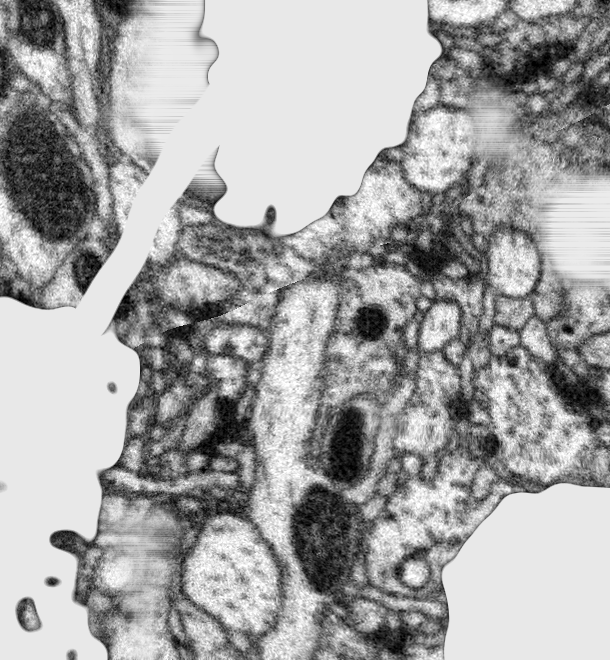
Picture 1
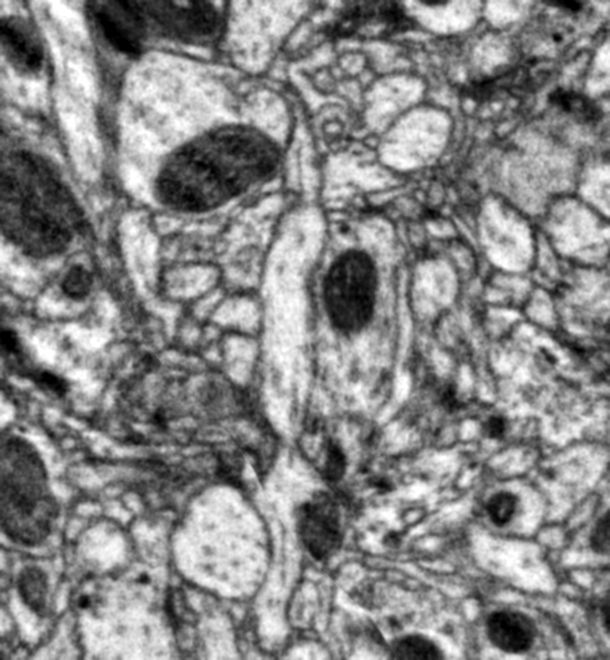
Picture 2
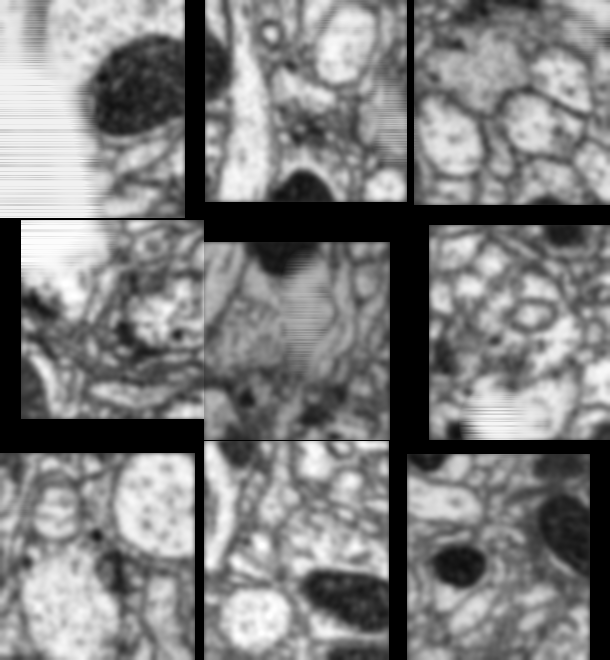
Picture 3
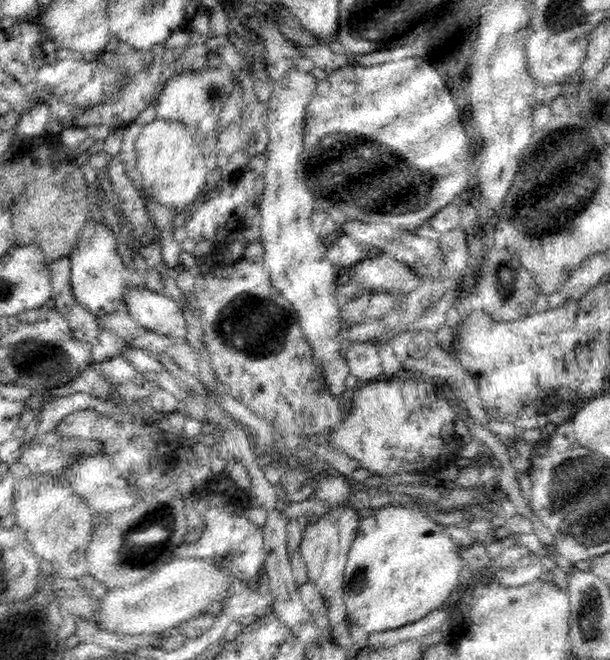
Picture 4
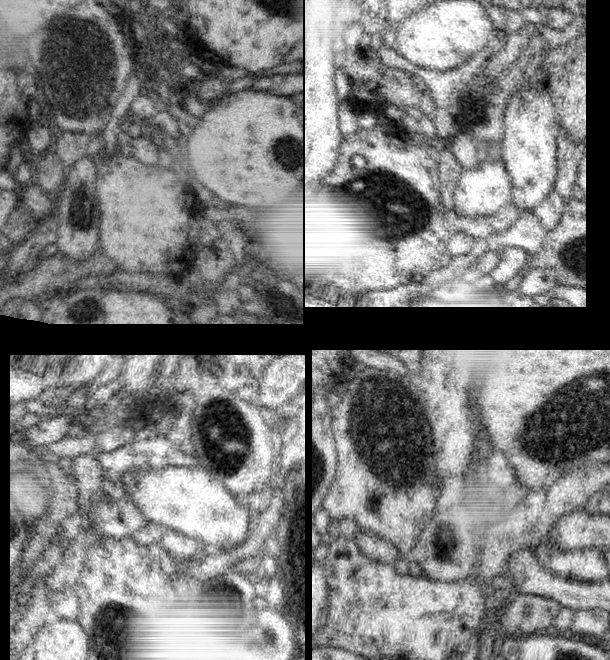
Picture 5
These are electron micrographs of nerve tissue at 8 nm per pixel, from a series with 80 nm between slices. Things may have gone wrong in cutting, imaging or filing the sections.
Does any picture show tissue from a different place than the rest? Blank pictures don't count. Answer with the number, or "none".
none

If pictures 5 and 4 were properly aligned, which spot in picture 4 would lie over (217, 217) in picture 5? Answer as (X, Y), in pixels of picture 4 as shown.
(428, 638)

